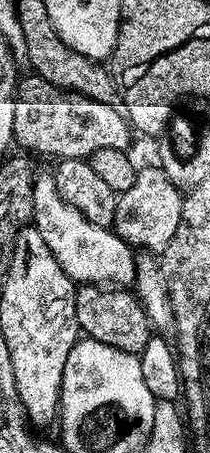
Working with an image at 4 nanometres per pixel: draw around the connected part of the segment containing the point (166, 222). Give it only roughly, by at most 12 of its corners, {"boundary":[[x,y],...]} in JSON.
{"boundary":[[140,166],[118,192],[113,230],[161,253],[181,225],[185,195],[162,167]]}

